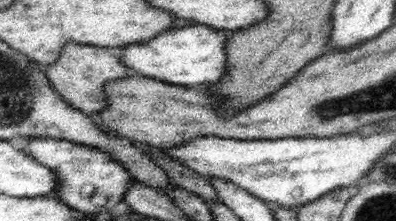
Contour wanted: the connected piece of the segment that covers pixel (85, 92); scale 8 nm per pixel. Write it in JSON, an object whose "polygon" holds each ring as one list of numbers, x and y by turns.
{"polygon":[[68,42,62,46,58,58,50,64,46,64,46,76,50,79,50,86,58,96,72,105,75,109,81,110,87,115,98,113,106,106,106,95,102,88,108,82,114,82,118,78,126,78,132,74,122,64,120,54,101,46,88,46,76,42]]}

